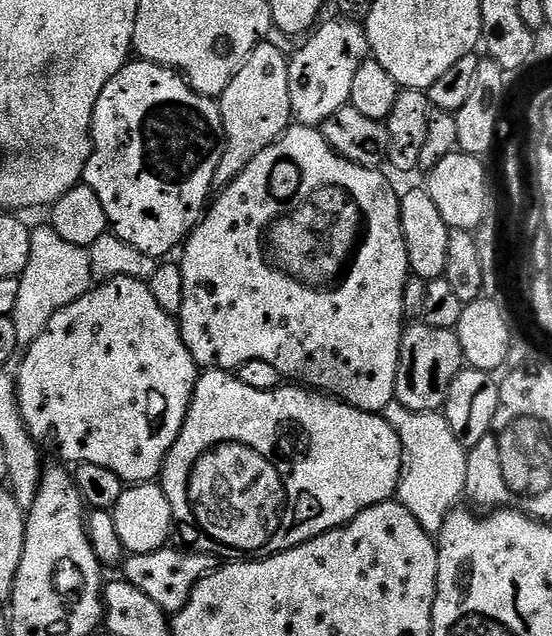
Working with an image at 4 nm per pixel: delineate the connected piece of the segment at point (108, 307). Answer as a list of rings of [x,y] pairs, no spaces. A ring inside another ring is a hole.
[[[112,277],[103,280],[97,286],[91,287],[76,302],[64,306],[64,310],[56,313],[48,322],[48,326],[25,349],[26,357],[22,365],[16,371],[16,391],[18,393],[18,406],[20,414],[26,423],[26,429],[39,442],[54,440],[58,452],[66,460],[71,460],[71,465],[91,464],[92,466],[104,466],[104,470],[112,470],[127,485],[148,484],[157,481],[162,474],[162,464],[166,456],[172,450],[176,438],[186,421],[186,415],[190,409],[190,399],[194,393],[194,387],[200,375],[197,362],[192,358],[188,346],[182,337],[182,329],[179,321],[160,310],[160,304],[156,298],[152,298],[152,290],[145,280],[137,280],[134,277]]]

